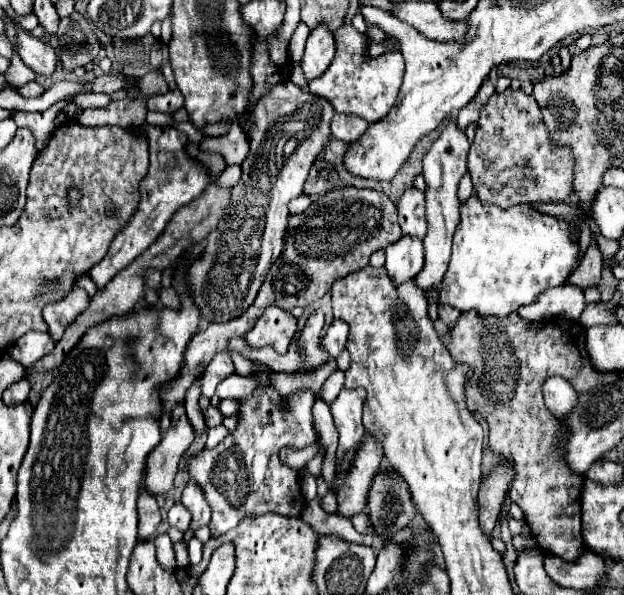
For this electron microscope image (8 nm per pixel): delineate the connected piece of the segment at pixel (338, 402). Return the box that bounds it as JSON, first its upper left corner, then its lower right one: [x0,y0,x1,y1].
[329,388,365,474]

